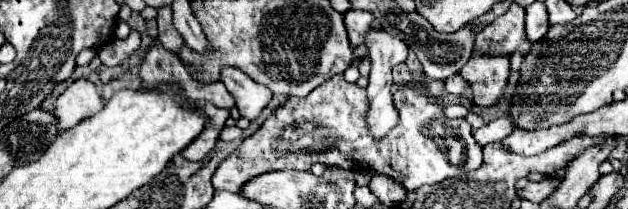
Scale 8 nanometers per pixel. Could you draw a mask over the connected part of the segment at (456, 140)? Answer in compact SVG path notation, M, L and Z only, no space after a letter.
M334 75L330 81L316 87L306 97L288 97L280 103L280 107L264 121L264 125L250 137L246 137L234 153L230 153L216 169L216 177L212 177L214 189L226 189L240 193L246 181L270 171L310 171L314 163L322 163L326 167L340 167L340 169L366 169L388 175L388 167L392 169L392 179L402 183L408 191L414 191L426 183L438 183L448 177L456 177L460 173L468 173L478 169L482 163L482 147L472 139L472 127L466 119L448 119L438 105L438 99L430 97L422 89L400 89L394 93L394 107L398 111L398 125L384 135L384 139L374 139L368 131L368 99L366 89L360 89L356 83L348 83L344 75Z

